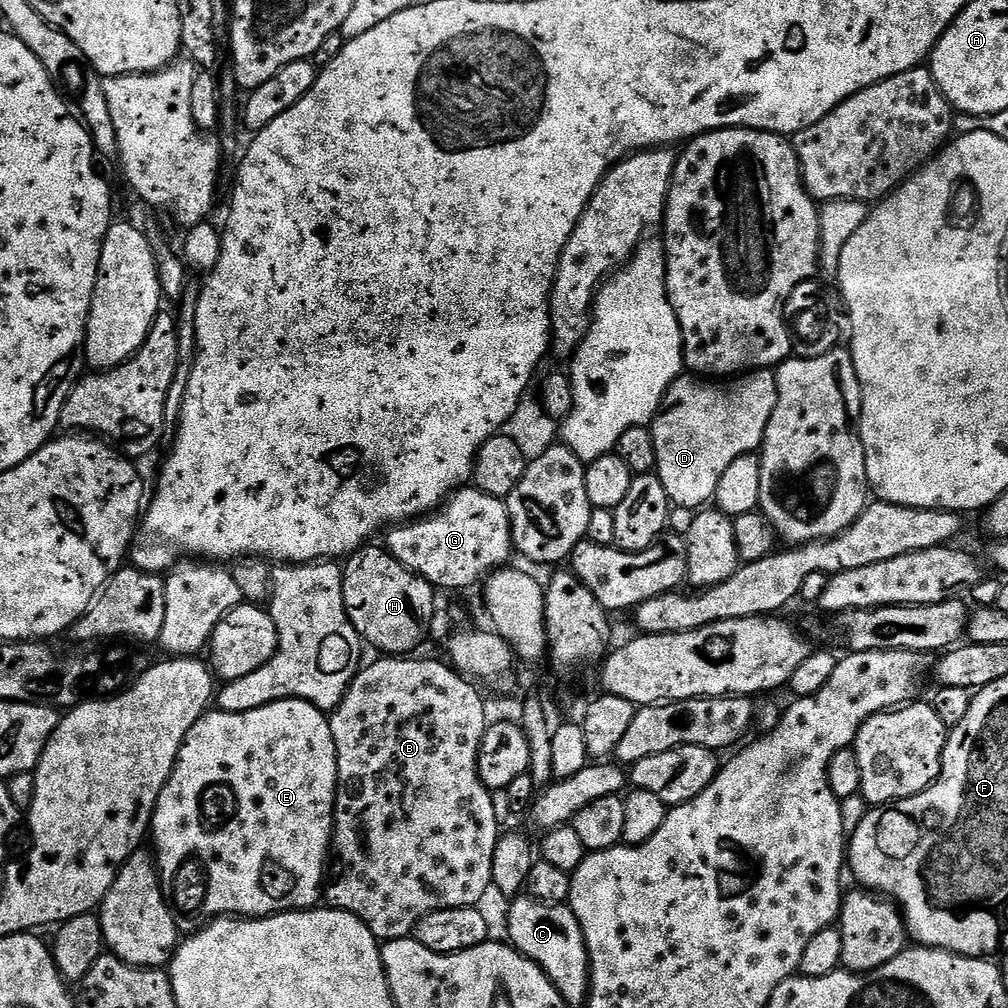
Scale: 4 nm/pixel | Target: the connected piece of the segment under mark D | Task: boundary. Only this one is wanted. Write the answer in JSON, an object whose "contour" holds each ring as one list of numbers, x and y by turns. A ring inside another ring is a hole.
{"contour":[[753,370,727,382,709,382,688,374,681,375,680,379,674,381,668,387,663,405,650,425,656,451,654,472,659,476,669,501,675,507,677,504,680,508,703,509,707,505,704,503,707,500,709,503,715,497,718,478,726,474,726,466,730,466,734,458,755,453,764,443,766,426,774,414,777,402,776,374,772,370]]}

